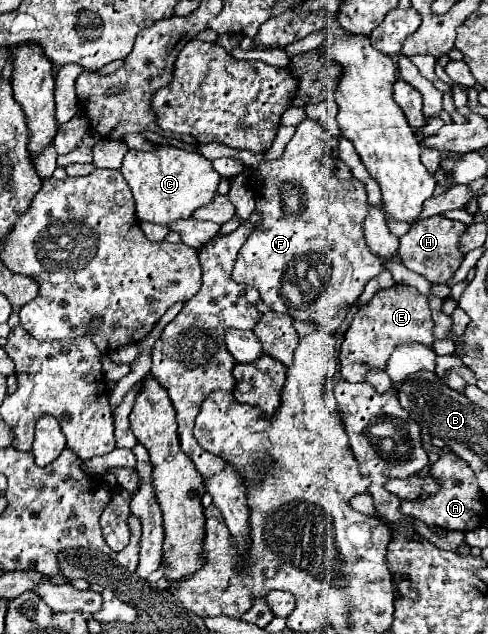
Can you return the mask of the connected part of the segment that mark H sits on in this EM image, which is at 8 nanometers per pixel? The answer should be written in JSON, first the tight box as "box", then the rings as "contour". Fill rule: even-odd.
{"box":[399,216,465,284],"contour":[[[431,216],[427,220],[419,220],[407,234],[400,238],[399,255],[403,264],[413,272],[425,276],[431,284],[445,284],[455,274],[459,264],[463,262],[463,254],[459,252],[459,238],[465,234],[465,224],[455,220],[445,220],[443,216]]]}

